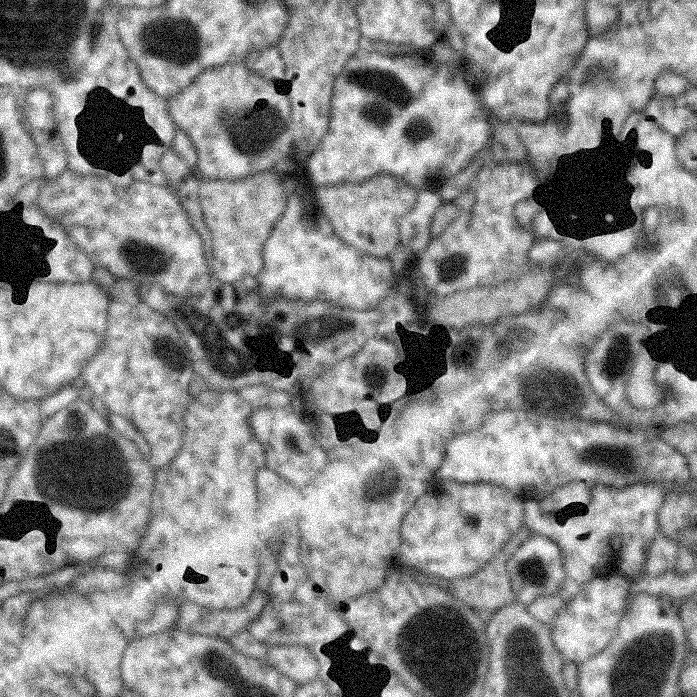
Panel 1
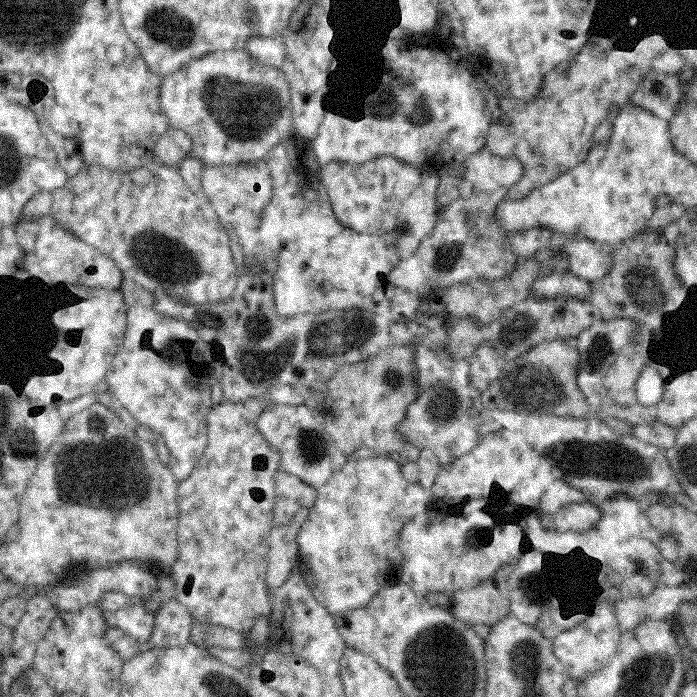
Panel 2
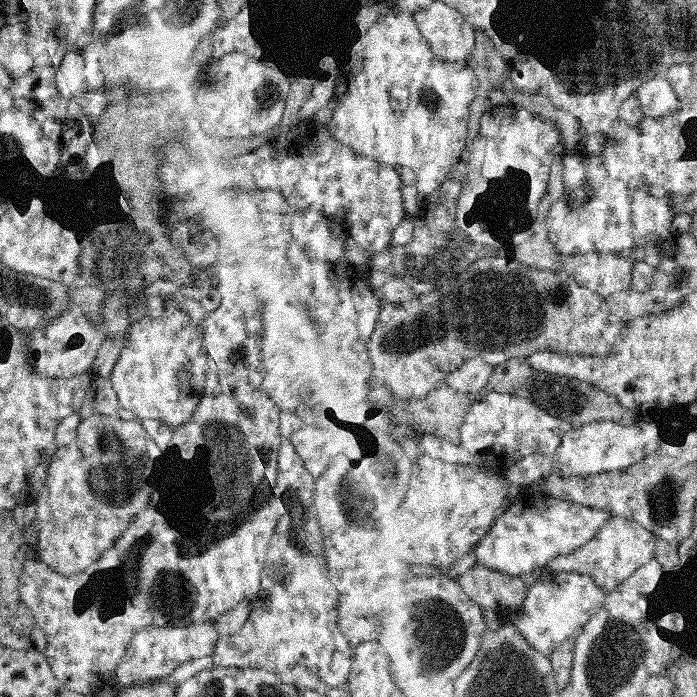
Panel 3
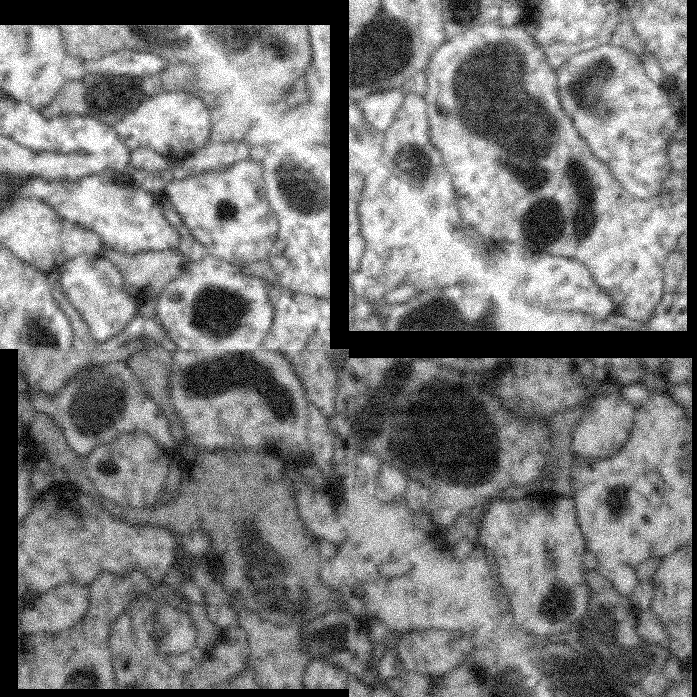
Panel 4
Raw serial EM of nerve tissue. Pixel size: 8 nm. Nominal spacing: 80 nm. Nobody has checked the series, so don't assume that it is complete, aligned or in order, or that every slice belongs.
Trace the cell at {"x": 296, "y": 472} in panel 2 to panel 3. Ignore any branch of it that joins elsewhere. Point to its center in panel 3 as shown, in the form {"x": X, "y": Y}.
{"x": 318, "y": 448}

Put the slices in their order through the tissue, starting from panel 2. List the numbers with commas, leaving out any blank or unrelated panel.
2, 1, 3, 4

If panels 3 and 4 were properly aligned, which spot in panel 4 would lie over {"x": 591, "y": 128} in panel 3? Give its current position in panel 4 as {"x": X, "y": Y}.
{"x": 457, "y": 520}

